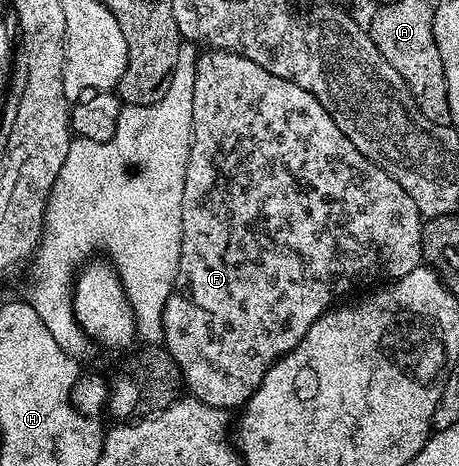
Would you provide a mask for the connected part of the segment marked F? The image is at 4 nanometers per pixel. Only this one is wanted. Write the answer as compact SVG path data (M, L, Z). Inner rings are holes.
M206 50L199 55L196 62L196 82L192 90L192 134L190 135L190 153L188 154L188 170L184 174L184 202L182 203L182 245L180 246L180 266L176 274L176 282L172 294L168 298L168 302L164 306L164 348L168 355L176 362L176 366L182 375L183 385L188 389L189 395L195 396L200 402L204 402L213 408L223 410L241 409L252 398L252 394L260 386L260 382L264 378L264 374L268 374L268 370L277 362L281 356L288 355L294 347L300 342L300 338L304 338L304 334L308 334L308 330L312 326L312 322L316 322L325 312L335 307L336 302L343 299L345 292L350 292L353 288L365 289L367 286L377 285L379 282L393 282L404 278L404 274L408 274L412 270L416 270L423 263L422 259L422 225L424 217L418 212L416 202L412 202L412 198L408 198L408 190L404 190L404 186L400 186L400 182L393 180L384 170L380 170L380 166L376 166L368 158L364 158L364 154L360 154L360 150L356 150L356 146L352 146L352 142L348 142L348 138L344 138L344 134L340 134L340 126L336 126L336 122L332 122L332 114L328 114L328 110L324 110L324 106L320 106L320 102L308 90L304 90L300 86L296 86L296 82L288 82L284 78L276 78L276 74L272 74L268 70L264 70L264 66L260 66L256 62L252 62L248 58L244 58L235 52L227 52L225 50Z

